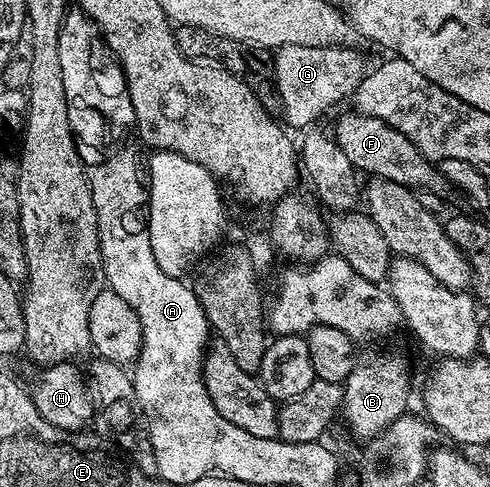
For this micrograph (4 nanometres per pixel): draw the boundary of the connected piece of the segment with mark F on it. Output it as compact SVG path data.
M350 110L338 118L337 125L331 128L331 135L339 150L343 150L347 158L351 158L358 173L369 172L370 177L378 176L391 182L399 182L404 188L431 191L444 202L449 202L455 196L453 183L441 173L440 167L426 158L407 137L399 134L399 130L387 126L387 122Z

